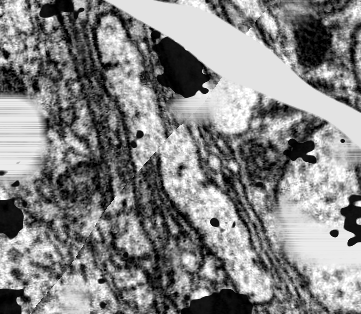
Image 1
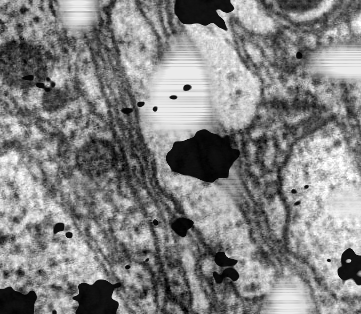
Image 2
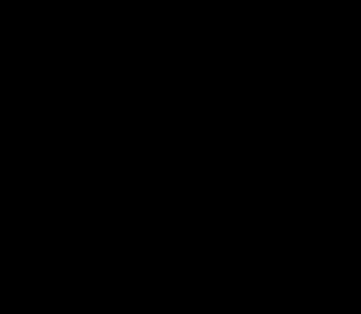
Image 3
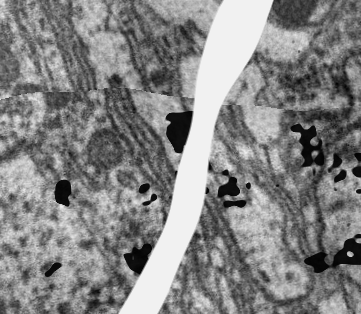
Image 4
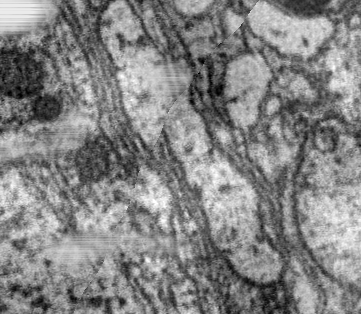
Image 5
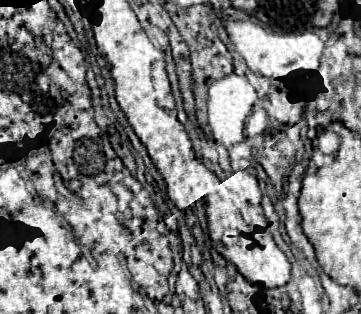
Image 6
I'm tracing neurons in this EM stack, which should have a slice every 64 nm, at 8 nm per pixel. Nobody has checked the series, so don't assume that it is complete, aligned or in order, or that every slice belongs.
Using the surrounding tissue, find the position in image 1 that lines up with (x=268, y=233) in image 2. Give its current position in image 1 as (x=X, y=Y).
(x=267, y=240)

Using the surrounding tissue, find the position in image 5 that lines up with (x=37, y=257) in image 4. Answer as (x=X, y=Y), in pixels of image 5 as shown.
(x=30, y=273)

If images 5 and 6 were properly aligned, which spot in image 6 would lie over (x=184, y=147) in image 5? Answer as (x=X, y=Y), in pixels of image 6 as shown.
(x=166, y=164)

